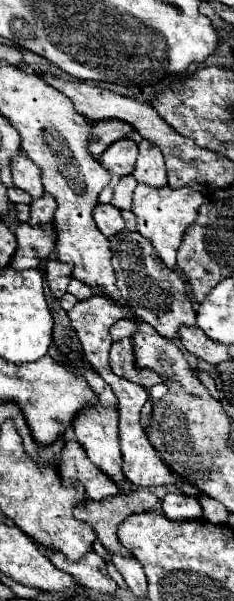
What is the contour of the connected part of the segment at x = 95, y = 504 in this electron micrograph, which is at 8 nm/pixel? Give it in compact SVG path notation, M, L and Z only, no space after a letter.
M137 489L137 491L127 491L127 493L121 491L113 495L111 499L103 499L103 501L87 499L83 505L75 507L75 519L91 525L99 541L109 553L131 557L131 551L125 551L125 547L119 543L117 527L129 515L151 511L157 503L159 499L147 489Z

